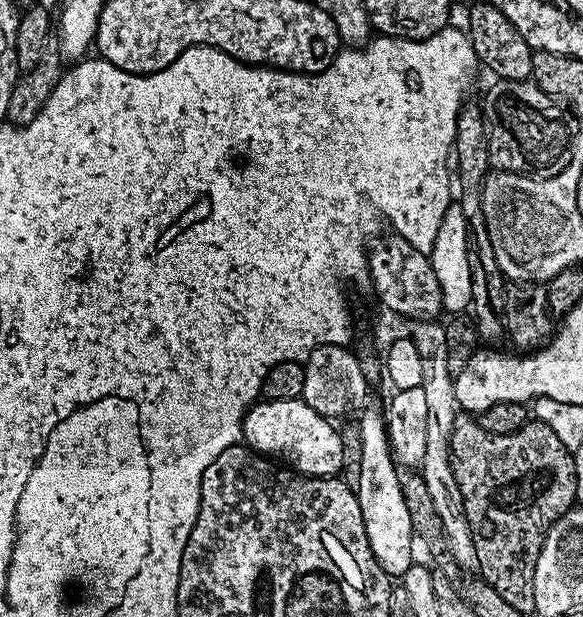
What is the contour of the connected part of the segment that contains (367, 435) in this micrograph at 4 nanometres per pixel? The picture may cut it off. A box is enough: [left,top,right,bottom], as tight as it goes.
[355,405,414,577]

